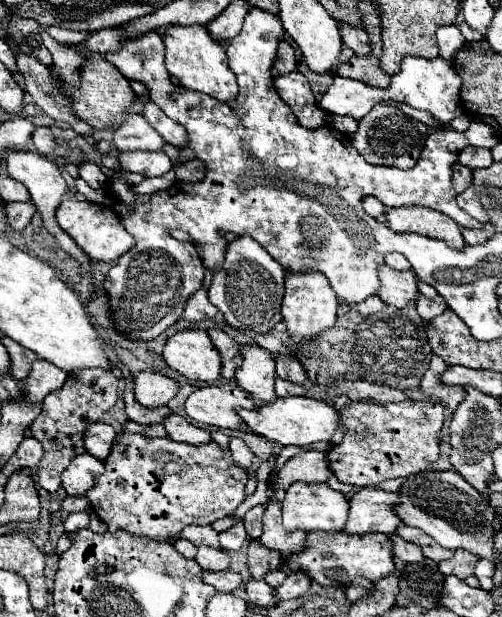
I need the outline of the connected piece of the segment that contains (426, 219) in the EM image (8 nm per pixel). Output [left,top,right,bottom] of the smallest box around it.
[386,206,466,250]

